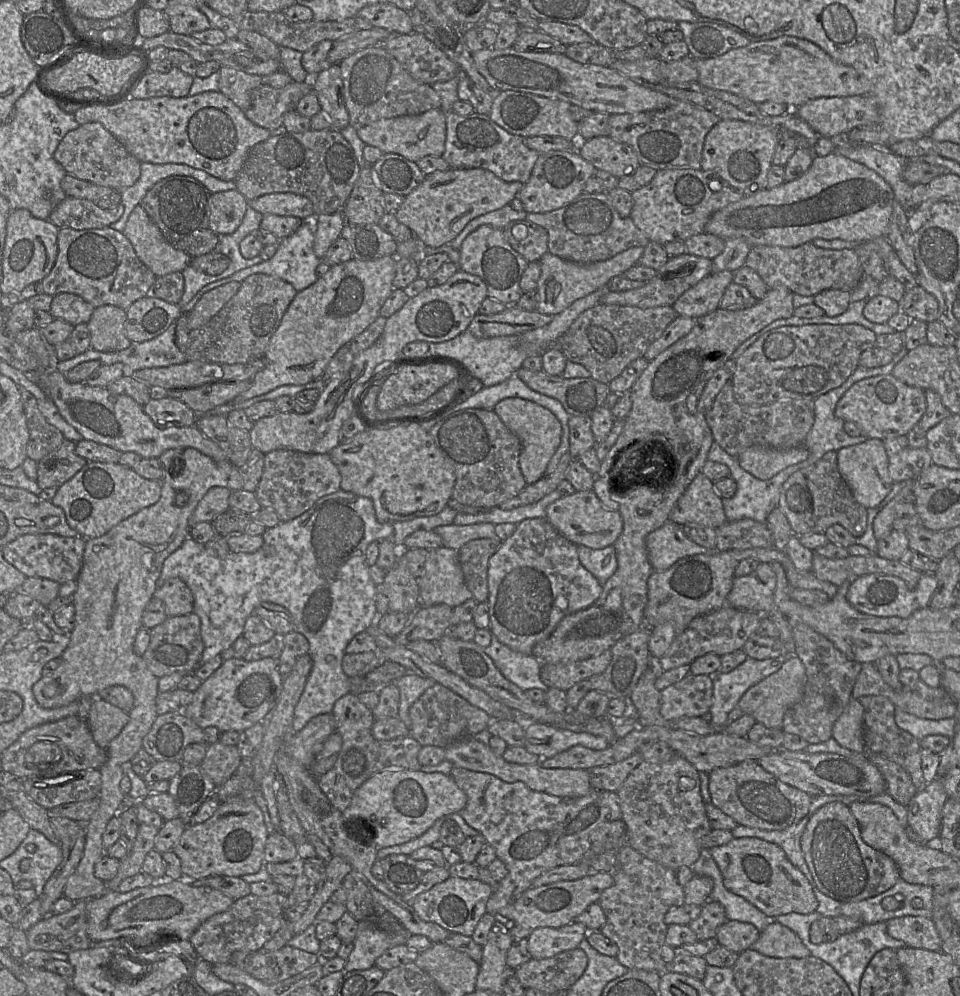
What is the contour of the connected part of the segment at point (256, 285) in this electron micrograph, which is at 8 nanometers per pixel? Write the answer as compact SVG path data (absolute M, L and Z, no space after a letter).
M263 273L250 275L241 282L238 292L202 327L189 329L187 326L187 313L182 313L176 320L176 345L184 353L187 360L235 364L263 358L271 337L279 327L283 315L296 294L296 289L280 278Z

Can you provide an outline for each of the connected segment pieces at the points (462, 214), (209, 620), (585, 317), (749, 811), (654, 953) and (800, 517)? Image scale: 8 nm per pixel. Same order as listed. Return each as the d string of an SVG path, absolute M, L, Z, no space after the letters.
M483 168L435 171L405 196L395 216L426 246L437 248L452 241L472 219L511 204L523 186L519 181L506 182Z
M340 489L317 500L315 504L302 515L290 521L281 522L272 528L267 528L262 535L263 545L260 549L253 553L231 552L226 558L219 558L209 554L205 548L205 545L196 542L192 537L188 537L183 544L173 553L171 553L164 561L162 572L158 580L158 587L160 587L166 580L177 577L184 581L190 588L194 599L193 612L195 612L195 614L197 614L200 618L201 636L204 643L204 651L202 652L201 660L198 666L201 666L215 656L220 655L227 648L233 646L236 639L243 635L244 625L247 618L251 615L254 615L254 610L262 603L271 602L278 604L290 612L294 626L294 632L300 633L307 638L309 642L308 655L312 659L312 668L305 684L305 688L294 709L292 730L294 733L297 733L312 718L321 714L331 713L335 702L342 696L352 692L352 679L346 675L342 669L342 659L346 654L346 647L354 636L366 632L371 625L376 623L376 619L378 618L378 612L376 609L377 585L369 573L369 567L366 563L366 550L369 544L374 541L380 542L384 539L392 539L393 533L394 528L392 523L380 522L376 518L374 505L371 499Z
M598 303L580 314L551 348L561 350L567 360L584 366L593 379L608 384L631 362L644 357L650 344L677 316L672 306L641 309Z
M746 760L709 774L711 803L730 816L737 825L766 831L781 831L812 813L812 796L789 786L765 771L757 761Z
M624 844L617 852L611 874L614 883L602 892L598 901L606 916L606 923L599 932L618 946L616 959L627 969L667 971L677 950L666 942L668 925L664 918L670 908L685 904L683 887L677 880L676 871Z
M827 452L817 462L789 476L782 485L778 506L787 517L795 535L825 533L834 524L840 524L853 536L861 536L867 528L867 508L854 497L851 488L838 469L837 452Z

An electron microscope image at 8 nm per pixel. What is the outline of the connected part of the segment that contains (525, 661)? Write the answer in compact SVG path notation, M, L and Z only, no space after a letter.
M492 635L491 644L484 648L502 675L523 691L536 688L544 692L549 687L540 677L542 663L532 655L517 652Z

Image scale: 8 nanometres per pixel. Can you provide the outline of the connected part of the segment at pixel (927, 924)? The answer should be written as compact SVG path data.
M902 916L886 921L887 933L905 943L905 947L940 950L941 938L932 918Z

